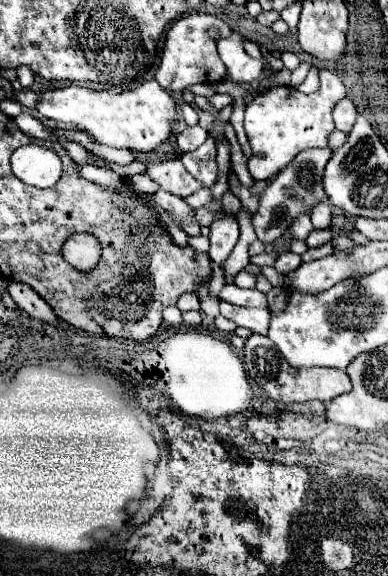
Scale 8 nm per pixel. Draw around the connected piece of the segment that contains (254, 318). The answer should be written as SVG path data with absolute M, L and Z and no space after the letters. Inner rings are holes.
M220 301L220 313L226 319L234 321L238 327L246 327L246 329L260 333L260 335L268 333L268 323L270 323L268 309L244 309L244 307L236 307L236 305Z

